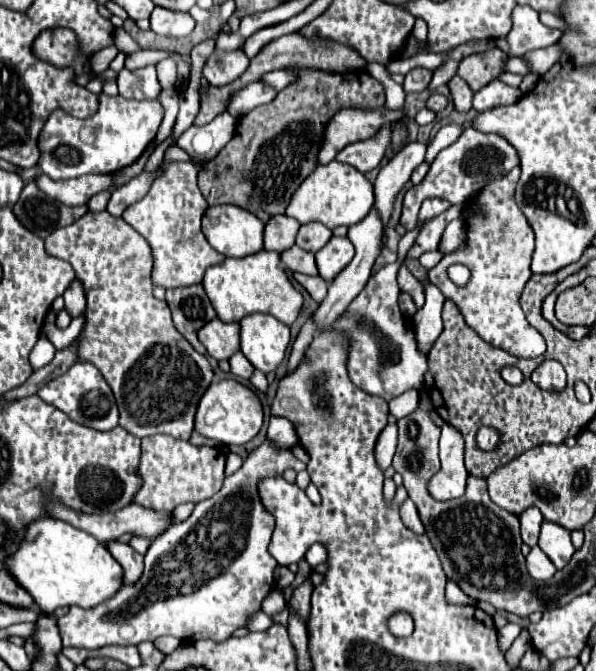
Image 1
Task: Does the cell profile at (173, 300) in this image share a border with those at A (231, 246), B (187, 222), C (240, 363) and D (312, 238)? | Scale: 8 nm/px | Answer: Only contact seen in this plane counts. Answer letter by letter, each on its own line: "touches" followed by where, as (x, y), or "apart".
A: apart
B: touches (184, 285)
C: apart
D: apart

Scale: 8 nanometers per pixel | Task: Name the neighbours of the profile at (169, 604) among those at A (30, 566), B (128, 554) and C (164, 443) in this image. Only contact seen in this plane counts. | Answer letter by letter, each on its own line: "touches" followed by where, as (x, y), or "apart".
A: touches (98, 603)
B: touches (141, 574)
C: touches (213, 494)

